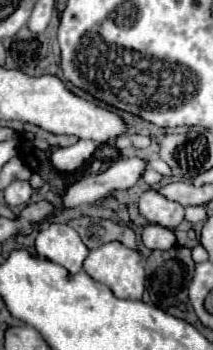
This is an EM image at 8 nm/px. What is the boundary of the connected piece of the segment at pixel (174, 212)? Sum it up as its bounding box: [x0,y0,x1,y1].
[139,189,185,229]

